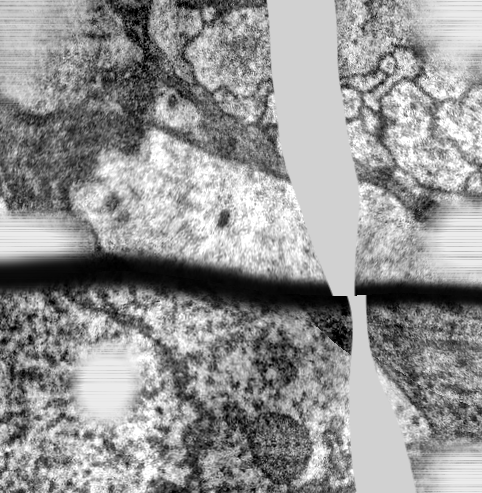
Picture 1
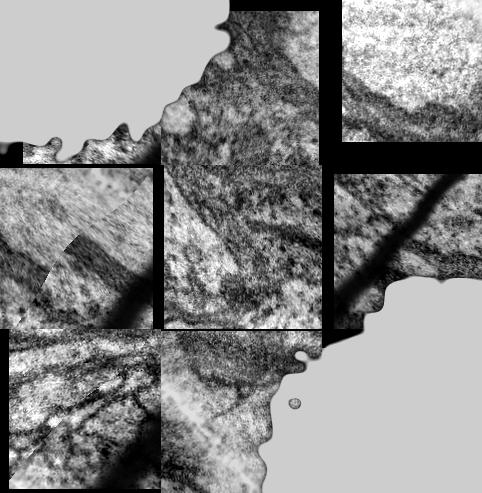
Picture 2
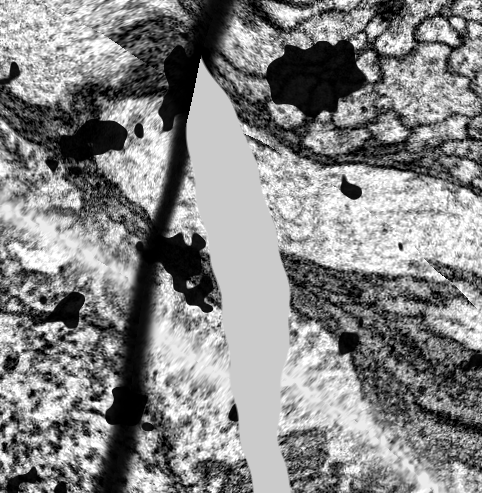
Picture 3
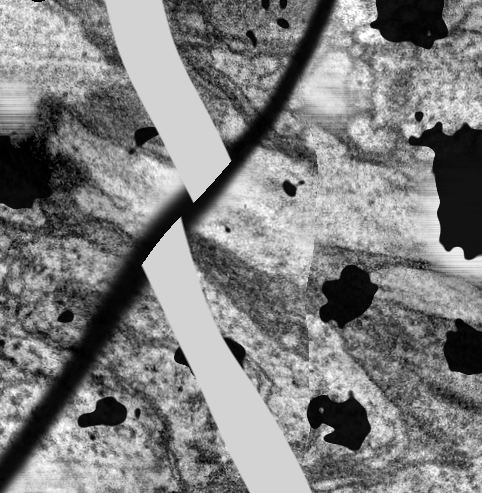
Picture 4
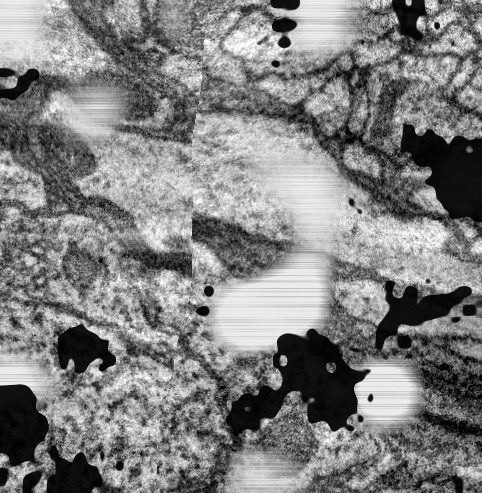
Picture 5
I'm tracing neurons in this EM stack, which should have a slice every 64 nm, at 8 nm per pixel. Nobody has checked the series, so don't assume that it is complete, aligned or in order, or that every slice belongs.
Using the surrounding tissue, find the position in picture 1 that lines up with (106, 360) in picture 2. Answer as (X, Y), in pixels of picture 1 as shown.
(407, 5)

